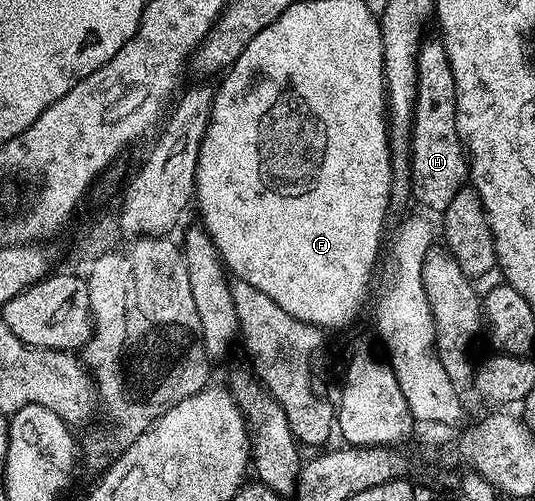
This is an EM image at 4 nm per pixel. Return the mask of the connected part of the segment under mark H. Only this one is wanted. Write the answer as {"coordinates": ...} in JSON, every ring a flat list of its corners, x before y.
{"coordinates":[[440,40,436,42,425,41,420,47,420,54,416,58,416,107,414,108,414,116,412,117,412,198,420,201,428,210,436,210,442,212,450,204,450,200,454,200,454,192,458,192,468,178,468,160,464,153,464,143,460,141,456,135,456,89,454,88,454,80,452,79,452,69,448,63,448,57,444,51,444,43]]}

